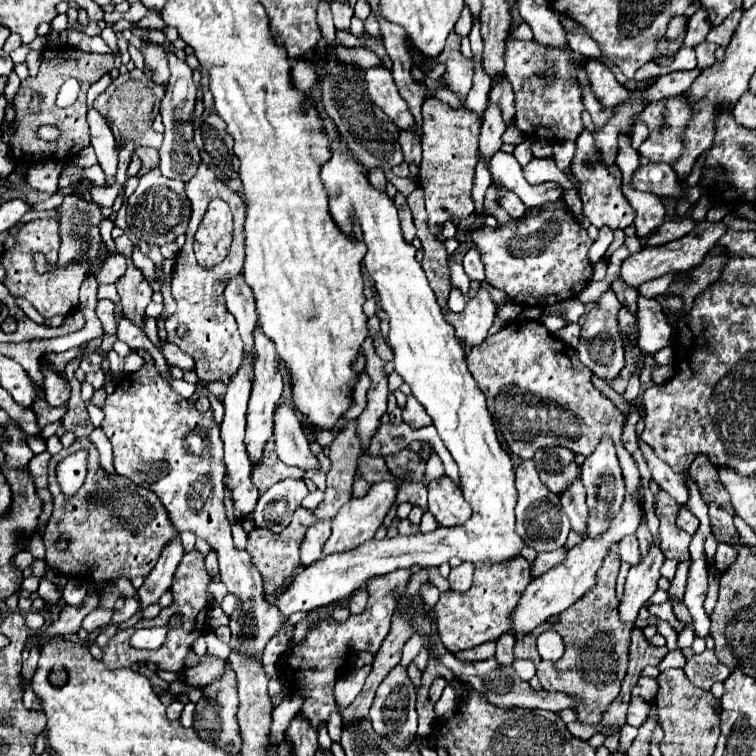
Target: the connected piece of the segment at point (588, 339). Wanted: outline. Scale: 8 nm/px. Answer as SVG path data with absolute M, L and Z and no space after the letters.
M608 290L598 300L598 306L588 312L586 322L582 326L582 338L580 338L580 344L578 344L578 358L580 358L580 362L584 366L588 366L604 382L610 382L610 380L614 380L620 374L622 360L624 360L624 344L620 340L618 318L616 318L618 310L620 310L620 302L618 302L616 294L612 290Z

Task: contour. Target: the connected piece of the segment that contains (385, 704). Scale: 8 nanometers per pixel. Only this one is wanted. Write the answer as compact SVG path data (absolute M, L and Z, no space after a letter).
M394 666L390 674L382 680L382 684L376 690L374 704L370 708L370 720L372 728L380 734L386 734L396 746L404 748L410 744L410 740L416 736L416 686L406 674L404 666Z

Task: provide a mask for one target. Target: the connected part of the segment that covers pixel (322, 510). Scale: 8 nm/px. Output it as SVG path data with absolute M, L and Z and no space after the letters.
M350 420L330 446L332 468L326 478L326 484L328 484L326 498L314 510L318 520L334 518L338 508L352 498L352 482L358 468L358 458L362 454L364 454L364 448L358 440L356 420Z

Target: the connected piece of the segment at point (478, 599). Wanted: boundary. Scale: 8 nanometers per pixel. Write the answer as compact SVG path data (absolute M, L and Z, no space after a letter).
M520 556L520 560L512 560L508 564L478 566L474 572L474 584L464 594L454 590L440 594L440 600L434 606L434 610L438 616L438 630L440 630L444 646L450 652L458 652L458 650L474 648L488 640L496 640L498 636L508 632L510 612L516 608L530 580L532 580L530 562Z

